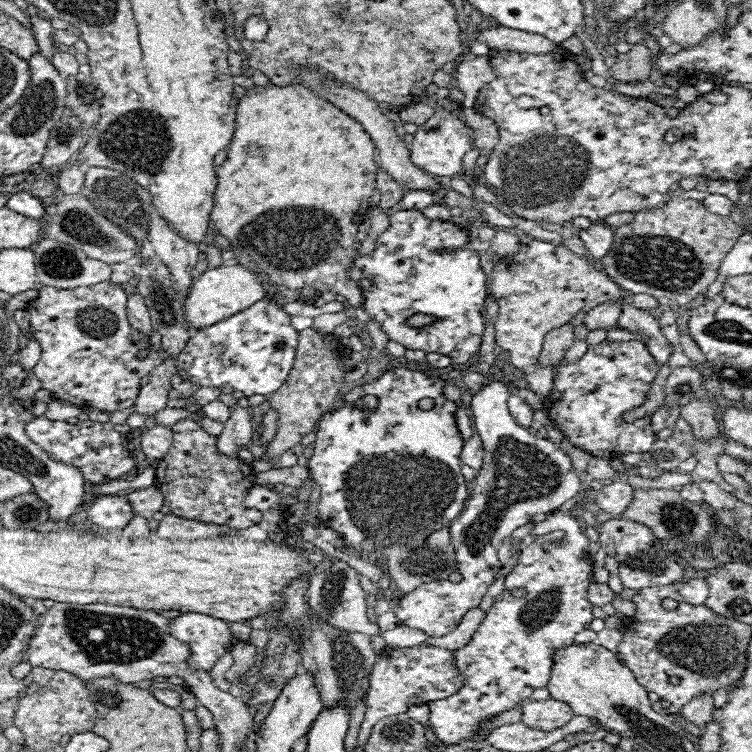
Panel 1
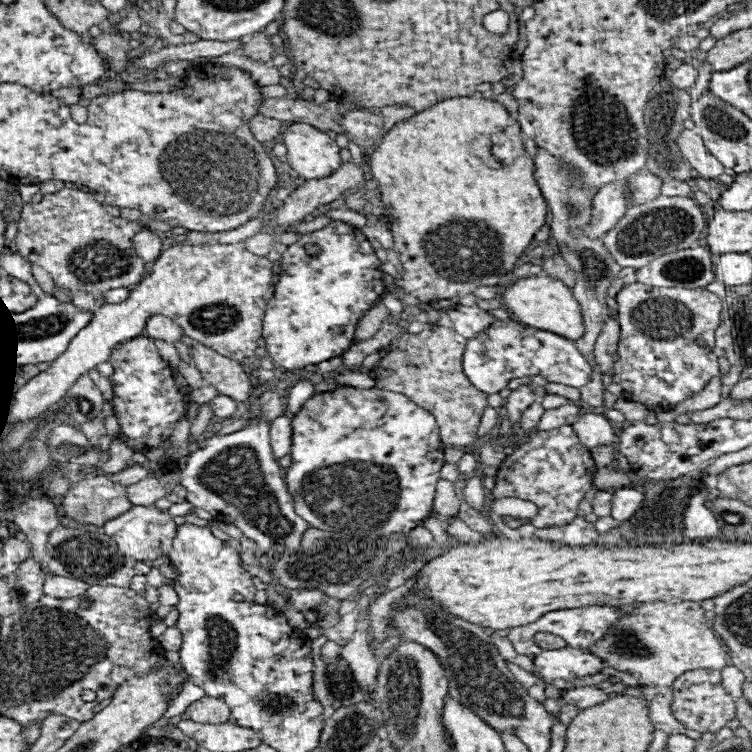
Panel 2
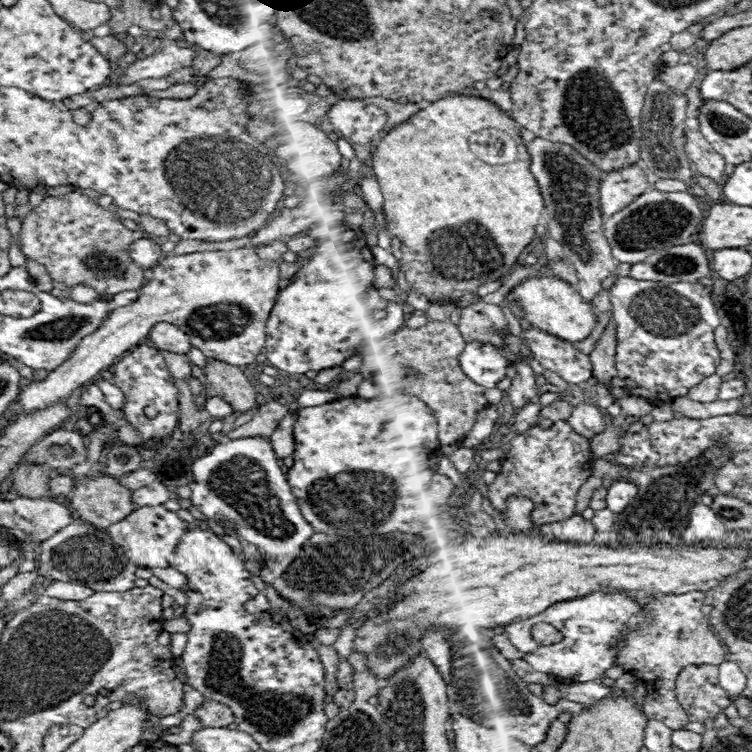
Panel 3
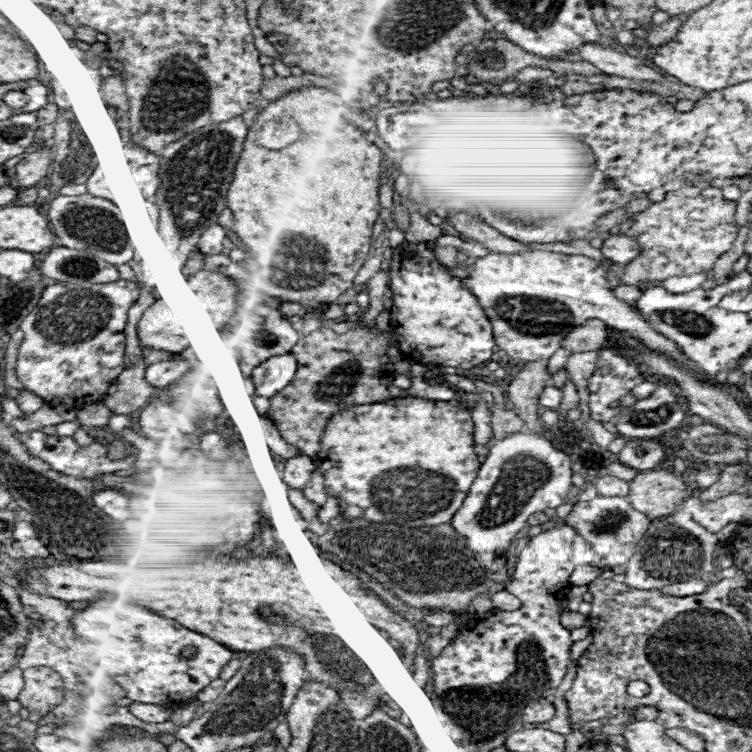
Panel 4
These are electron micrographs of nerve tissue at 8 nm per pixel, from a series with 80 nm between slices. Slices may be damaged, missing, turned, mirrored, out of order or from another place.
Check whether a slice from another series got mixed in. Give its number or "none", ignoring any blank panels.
none

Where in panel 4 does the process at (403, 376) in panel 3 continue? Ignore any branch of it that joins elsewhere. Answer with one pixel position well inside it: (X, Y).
(333, 373)

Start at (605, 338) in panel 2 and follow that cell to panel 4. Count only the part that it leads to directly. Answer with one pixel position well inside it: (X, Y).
(133, 393)

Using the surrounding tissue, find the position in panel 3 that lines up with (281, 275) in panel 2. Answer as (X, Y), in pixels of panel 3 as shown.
(283, 280)

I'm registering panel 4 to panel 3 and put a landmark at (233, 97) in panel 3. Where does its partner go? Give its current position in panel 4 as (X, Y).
(528, 93)

